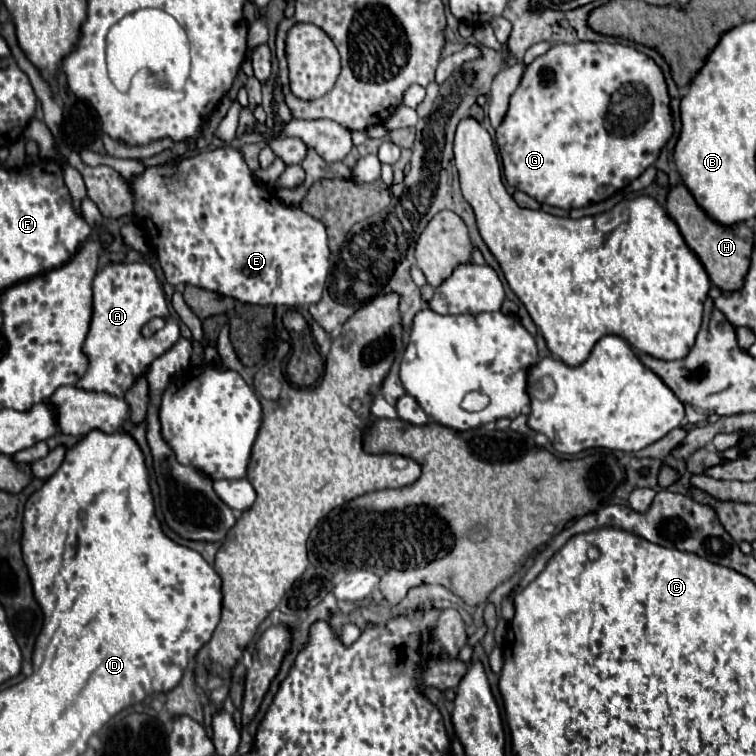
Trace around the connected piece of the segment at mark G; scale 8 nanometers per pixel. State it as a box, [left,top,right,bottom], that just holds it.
[495,41,673,211]

